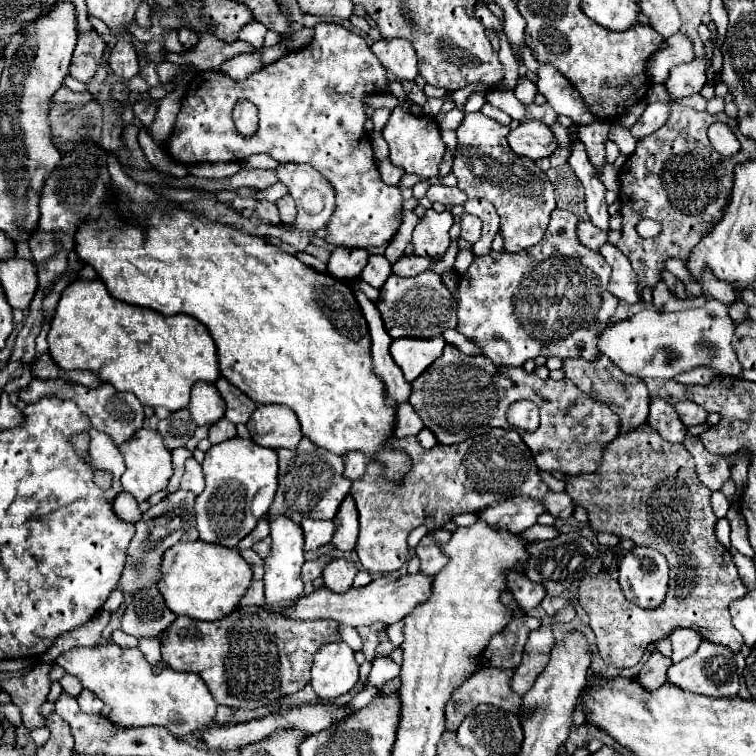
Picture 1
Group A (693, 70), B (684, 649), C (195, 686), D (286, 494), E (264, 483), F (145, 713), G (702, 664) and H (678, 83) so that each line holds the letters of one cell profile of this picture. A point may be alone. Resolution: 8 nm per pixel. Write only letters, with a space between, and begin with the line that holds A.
A H
B
C F
D
E
G

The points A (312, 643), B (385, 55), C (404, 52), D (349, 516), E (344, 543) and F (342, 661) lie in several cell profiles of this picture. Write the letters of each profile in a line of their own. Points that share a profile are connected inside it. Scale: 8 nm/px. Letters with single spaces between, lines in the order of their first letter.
A
B C
D E
F

